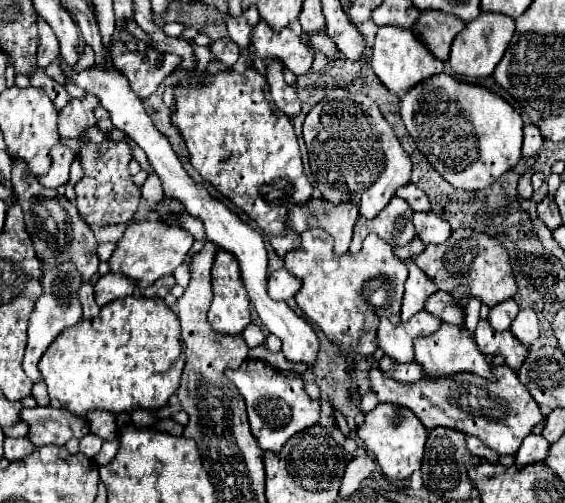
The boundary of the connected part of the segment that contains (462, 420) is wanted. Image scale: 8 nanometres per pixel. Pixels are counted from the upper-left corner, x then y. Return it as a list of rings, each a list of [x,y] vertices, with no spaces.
[[[507,366],[495,368],[493,382],[475,374],[455,374],[451,378],[421,378],[421,382],[417,384],[399,384],[385,376],[379,368],[371,368],[369,382],[379,402],[391,402],[411,408],[427,430],[445,426],[467,436],[477,436],[483,444],[487,444],[501,456],[513,456],[519,450],[523,438],[545,420],[537,402],[531,398],[531,394],[527,394],[527,388]]]

